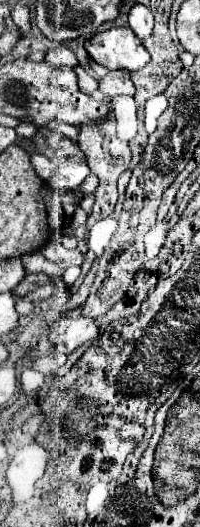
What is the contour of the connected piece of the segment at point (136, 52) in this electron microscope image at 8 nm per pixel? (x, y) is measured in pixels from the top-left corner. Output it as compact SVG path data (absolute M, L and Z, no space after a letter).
M111 27L85 41L89 57L109 71L139 71L149 63L149 53L129 27Z

